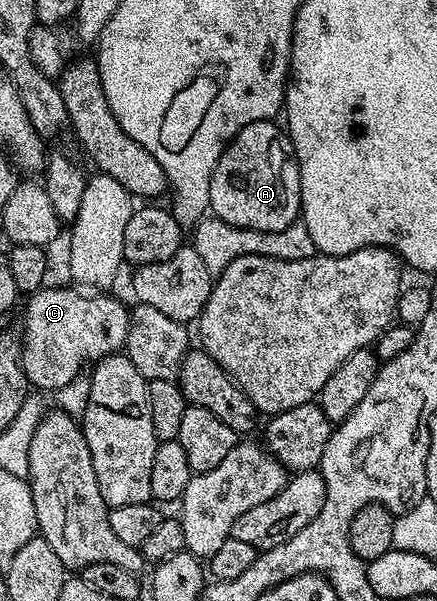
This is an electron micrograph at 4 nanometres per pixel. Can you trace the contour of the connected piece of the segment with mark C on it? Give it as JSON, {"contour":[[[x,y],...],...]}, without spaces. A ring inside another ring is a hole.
{"contour":[[[44,287],[26,298],[19,364],[27,376],[28,386],[52,391],[64,389],[72,379],[80,376],[82,369],[79,368],[86,363],[87,357],[88,362],[94,363],[100,357],[120,352],[127,344],[131,322],[128,306],[123,306],[115,297],[107,297],[111,295],[103,291],[88,295],[78,288],[70,288]]]}

